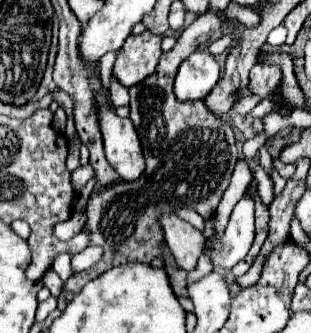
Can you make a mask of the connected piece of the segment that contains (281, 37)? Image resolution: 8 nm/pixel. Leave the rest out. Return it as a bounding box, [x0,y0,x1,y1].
[267,24,287,46]

